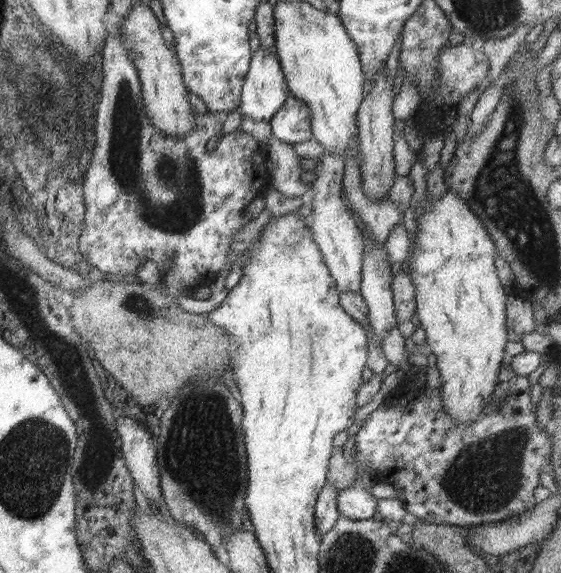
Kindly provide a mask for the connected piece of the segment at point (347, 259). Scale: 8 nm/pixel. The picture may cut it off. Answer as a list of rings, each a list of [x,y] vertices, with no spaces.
[[[333,153],[333,155],[325,154],[315,160],[317,164],[316,181],[310,189],[314,193],[313,212],[308,218],[312,236],[321,250],[325,265],[334,279],[338,291],[340,293],[344,291],[360,293],[365,251],[362,233],[356,219],[352,216],[351,208],[344,203],[344,159]]]

